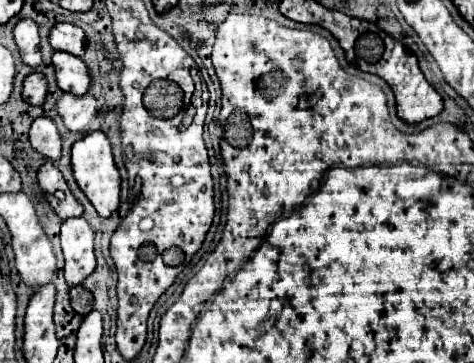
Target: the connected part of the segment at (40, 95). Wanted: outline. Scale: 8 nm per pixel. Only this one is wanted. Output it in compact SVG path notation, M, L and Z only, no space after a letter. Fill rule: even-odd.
M30 73L24 79L22 99L30 105L42 105L46 99L46 79L42 73Z

